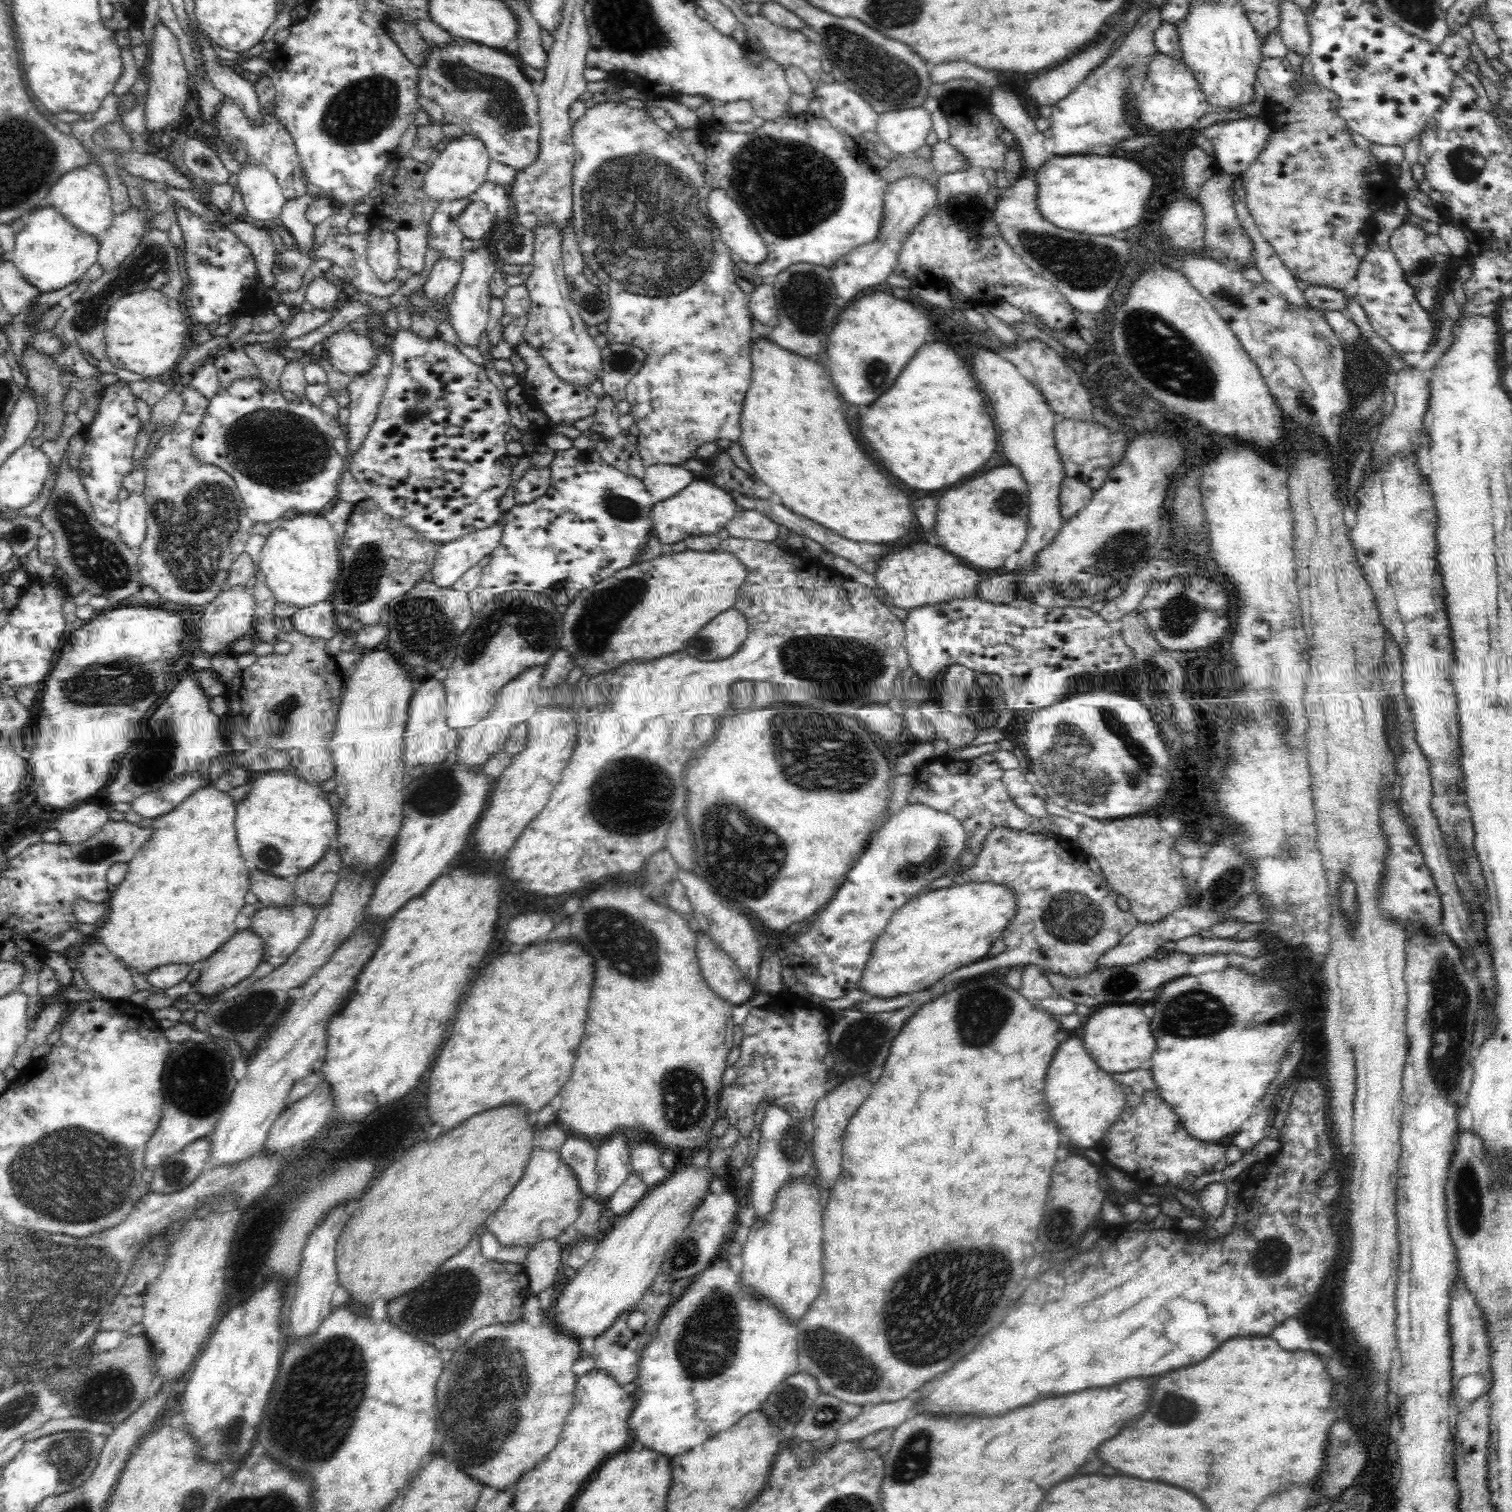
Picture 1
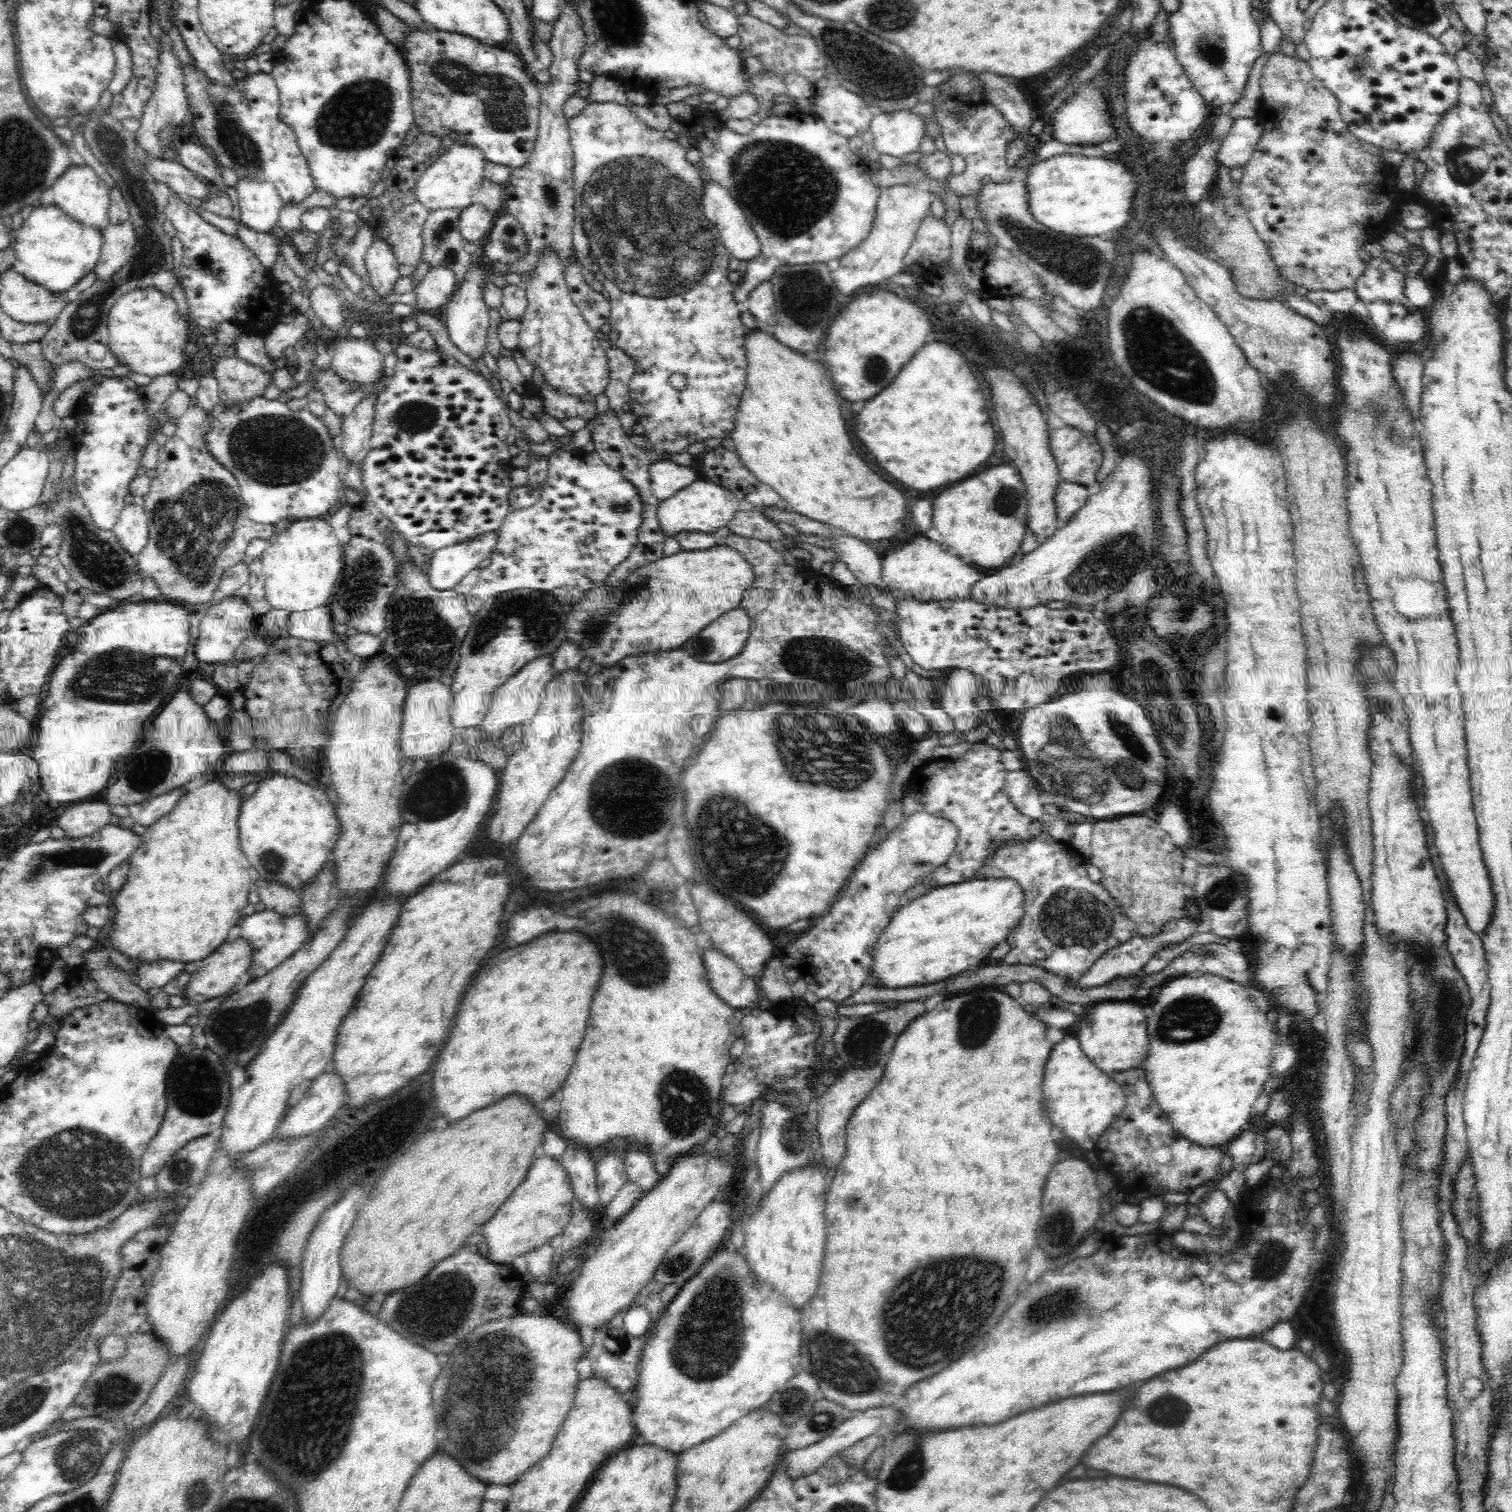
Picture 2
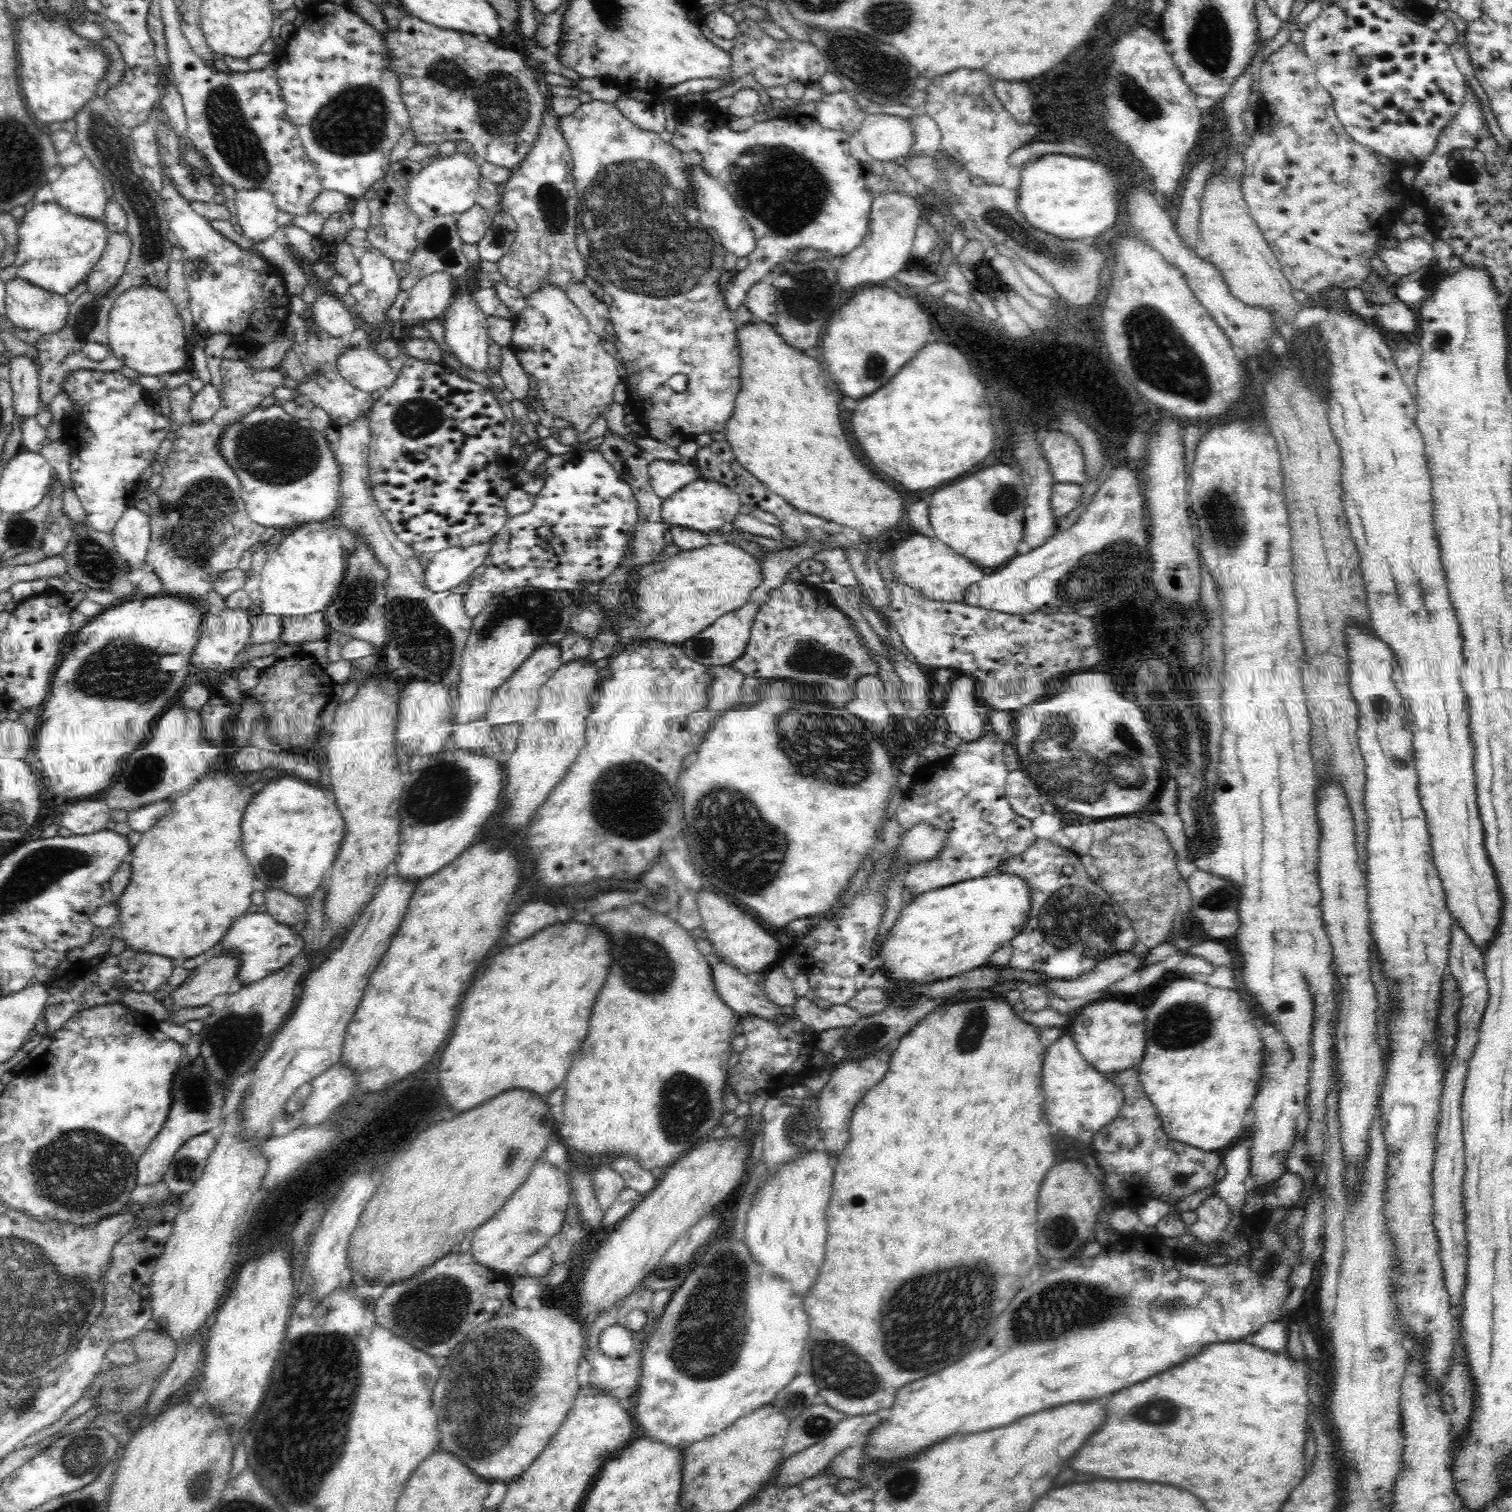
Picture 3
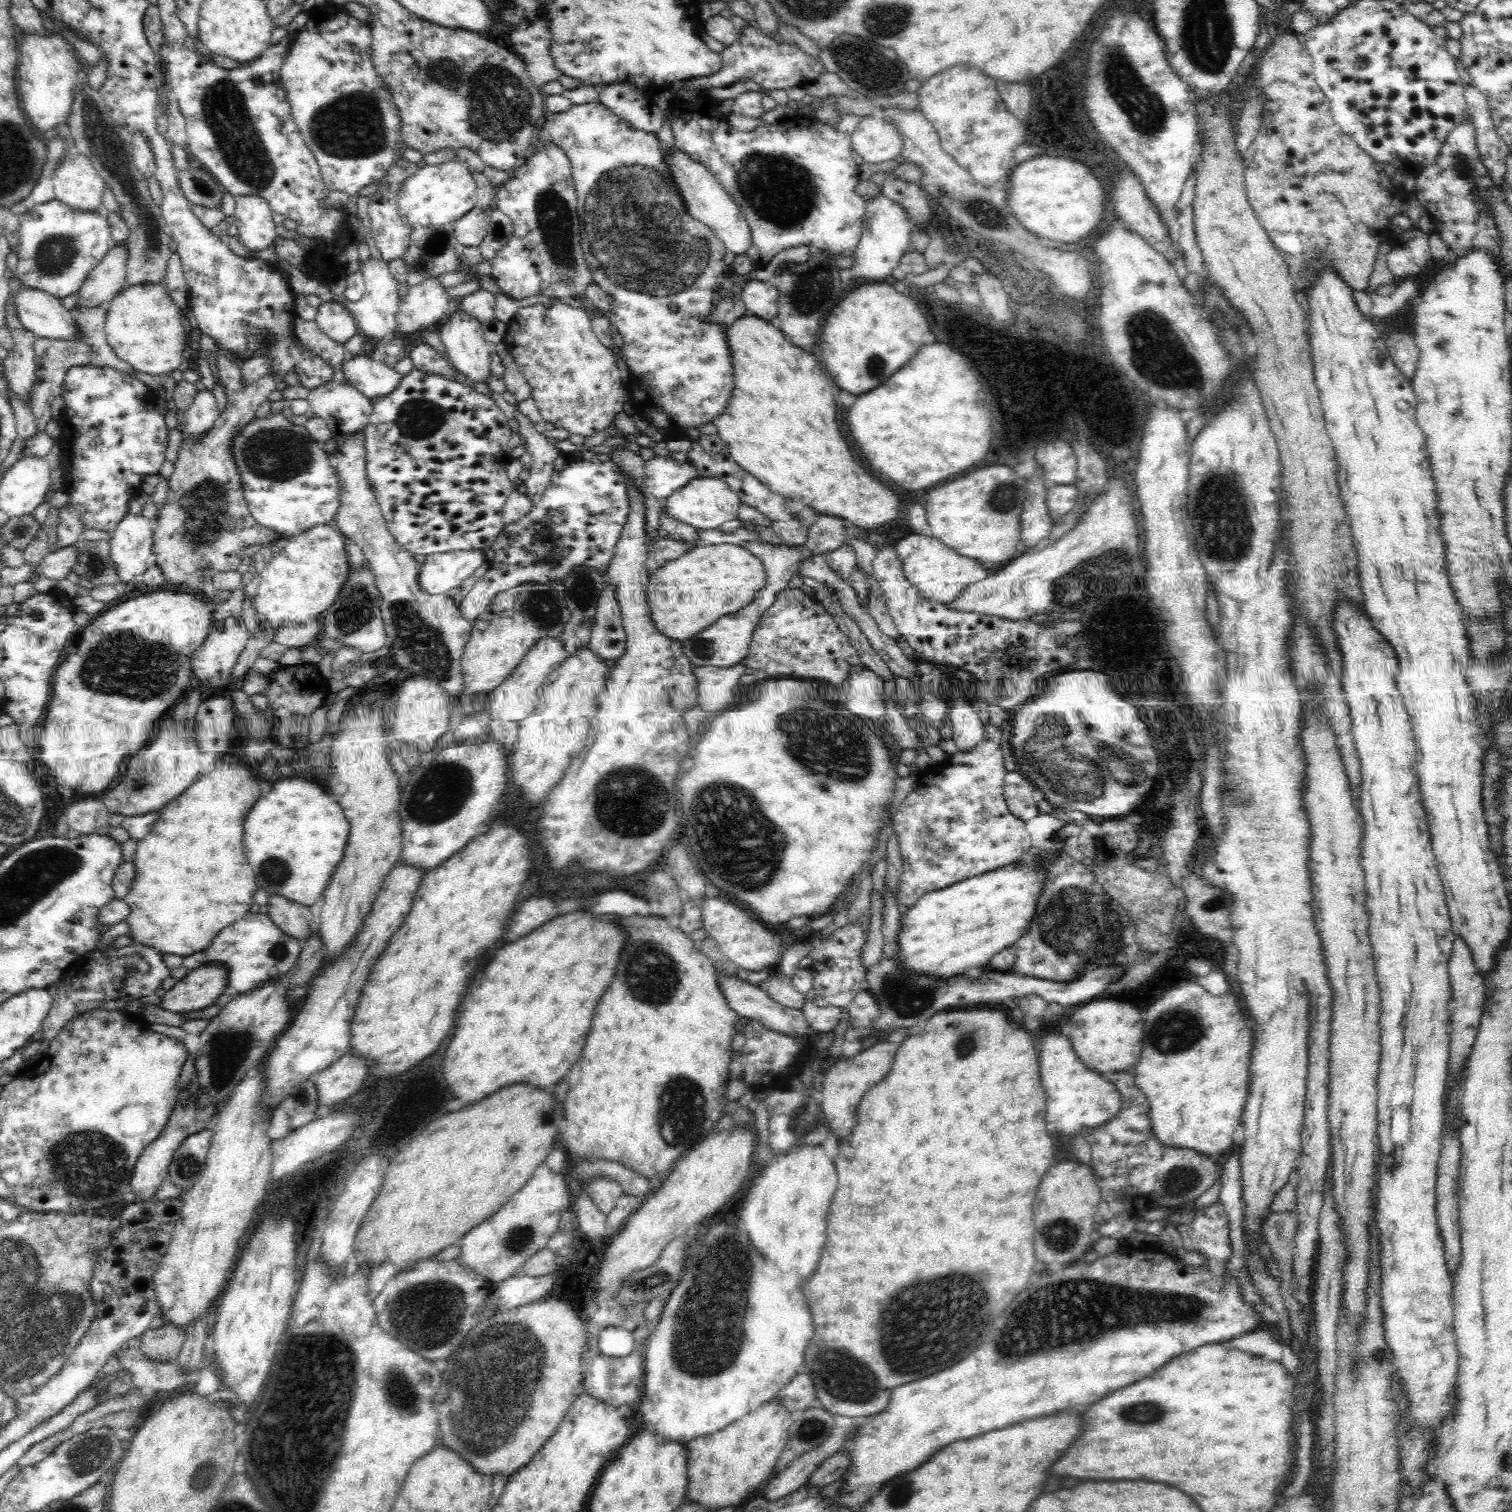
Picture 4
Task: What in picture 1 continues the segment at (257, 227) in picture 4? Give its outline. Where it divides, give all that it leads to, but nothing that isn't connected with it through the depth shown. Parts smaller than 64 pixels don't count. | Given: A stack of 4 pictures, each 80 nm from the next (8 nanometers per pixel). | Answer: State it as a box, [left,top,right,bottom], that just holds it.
[233,164,287,227]

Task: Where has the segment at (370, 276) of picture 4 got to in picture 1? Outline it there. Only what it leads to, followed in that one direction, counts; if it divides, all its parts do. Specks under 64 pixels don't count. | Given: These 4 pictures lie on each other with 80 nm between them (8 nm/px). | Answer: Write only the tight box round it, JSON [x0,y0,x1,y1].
[367,226,401,282]

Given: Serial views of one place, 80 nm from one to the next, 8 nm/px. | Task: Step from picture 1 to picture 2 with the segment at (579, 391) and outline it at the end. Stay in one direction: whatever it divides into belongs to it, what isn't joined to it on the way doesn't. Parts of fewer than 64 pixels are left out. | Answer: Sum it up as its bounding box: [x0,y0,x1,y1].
[525,367,597,421]

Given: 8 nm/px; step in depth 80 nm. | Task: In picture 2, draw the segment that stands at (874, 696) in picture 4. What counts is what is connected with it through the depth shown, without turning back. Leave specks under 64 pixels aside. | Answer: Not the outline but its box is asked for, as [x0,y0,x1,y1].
[850,698,898,734]

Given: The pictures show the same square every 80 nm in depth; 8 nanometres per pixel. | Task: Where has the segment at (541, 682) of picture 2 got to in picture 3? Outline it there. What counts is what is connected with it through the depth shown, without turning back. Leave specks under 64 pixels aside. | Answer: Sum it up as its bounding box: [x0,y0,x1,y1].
[484,644,562,727]

